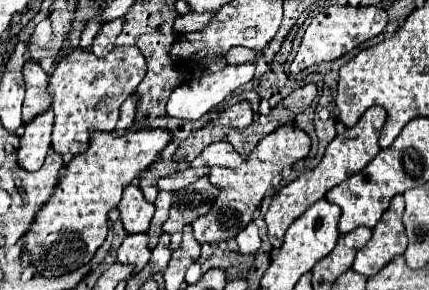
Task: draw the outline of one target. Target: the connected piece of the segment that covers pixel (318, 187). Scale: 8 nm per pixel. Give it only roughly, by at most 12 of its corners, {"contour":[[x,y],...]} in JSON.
{"contour":[[383,107],[329,143],[323,161],[273,197],[269,241],[381,151]]}

